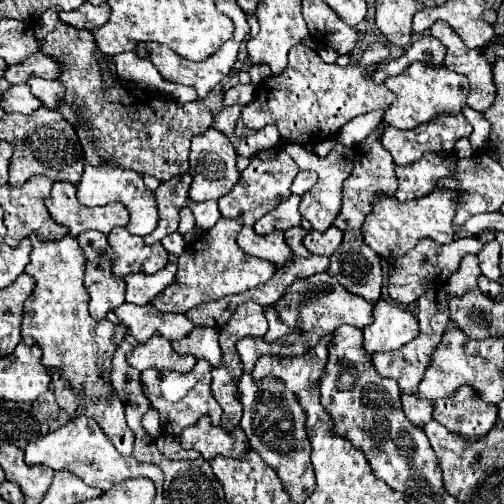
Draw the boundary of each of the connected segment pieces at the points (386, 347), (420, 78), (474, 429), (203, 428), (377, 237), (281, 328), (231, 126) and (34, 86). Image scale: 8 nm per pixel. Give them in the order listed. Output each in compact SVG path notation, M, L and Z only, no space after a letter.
M379 300L379 304L373 308L373 316L373 324L363 330L363 348L369 354L397 350L411 342L419 332L417 318L409 310L403 310L387 300Z
M413 62L405 72L385 80L385 86L397 96L395 102L385 110L383 118L389 126L409 130L417 124L429 122L439 114L461 112L469 94L469 82L465 76L449 70L447 66L427 66L423 62Z
M461 386L453 396L435 400L433 418L449 432L477 442L495 426L497 406L485 404L471 386Z
M201 416L193 426L185 428L179 444L185 450L197 450L205 460L211 460L211 456L241 458L249 448L247 436L239 426L227 432L223 426L213 426L209 416Z
M435 188L425 198L417 198L417 200L409 200L409 202L397 202L395 198L381 196L375 202L373 212L365 218L365 224L363 224L365 242L369 248L373 248L383 258L403 256L421 238L431 238L437 244L449 244L449 242L453 242L451 222L455 216L455 202L457 202L457 194L449 192L445 188Z
M267 308L265 316L267 316L267 320L269 320L269 330L267 330L267 334L263 336L265 340L275 342L275 340L279 340L281 336L287 336L289 332L293 332L293 328L289 328L289 326L283 324L281 320L277 320L277 314L275 314L273 308Z
M243 106L223 108L223 110L215 116L213 128L219 130L219 132L223 132L223 134L227 134L227 136L233 134L233 130L235 130L235 122L237 122L237 118L239 118L239 114L241 114L241 108L243 108Z
M27 80L27 84L31 86L31 92L43 102L43 106L55 110L57 106L57 96L61 96L61 92L65 92L65 88L61 88L61 84L57 82L49 82L49 80Z

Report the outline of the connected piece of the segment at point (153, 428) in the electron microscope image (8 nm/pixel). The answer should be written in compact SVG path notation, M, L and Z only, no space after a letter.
M149 408L149 410L145 412L145 416L143 416L143 420L141 420L141 426L143 426L153 438L157 438L157 436L161 434L161 430L159 430L159 416L157 416L157 412L155 412L153 408Z

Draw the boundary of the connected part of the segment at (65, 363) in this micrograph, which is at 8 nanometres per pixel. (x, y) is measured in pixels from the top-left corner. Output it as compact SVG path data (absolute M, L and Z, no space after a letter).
M29 236L29 239L32 251L24 272L33 277L35 288L25 300L21 336L31 338L43 350L43 364L47 368L59 368L79 392L89 396L113 394L113 386L109 384L109 360L117 344L127 336L127 328L111 324L109 320L97 322L89 316L89 294L83 286L85 254L77 238L65 236L61 242L39 242L37 236Z

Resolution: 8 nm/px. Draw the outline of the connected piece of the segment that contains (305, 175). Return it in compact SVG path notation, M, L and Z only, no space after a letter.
M299 172L299 176L293 182L293 194L303 196L309 188L313 188L315 182L317 182L317 174L315 172Z

